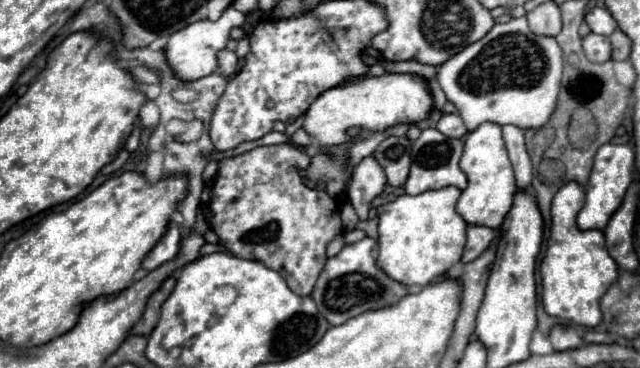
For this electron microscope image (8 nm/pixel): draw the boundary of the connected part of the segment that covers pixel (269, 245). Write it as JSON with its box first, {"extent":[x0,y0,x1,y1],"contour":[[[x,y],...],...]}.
{"extent":[209,143,343,295],"contour":[[[291,143],[255,147],[253,151],[239,157],[219,161],[219,171],[209,197],[209,221],[211,229],[219,237],[219,245],[223,245],[235,257],[259,261],[265,267],[281,273],[291,291],[295,291],[297,295],[311,295],[315,279],[327,263],[327,245],[343,233],[339,201],[333,199],[325,189],[307,187],[303,171],[309,165],[311,157]]]}

